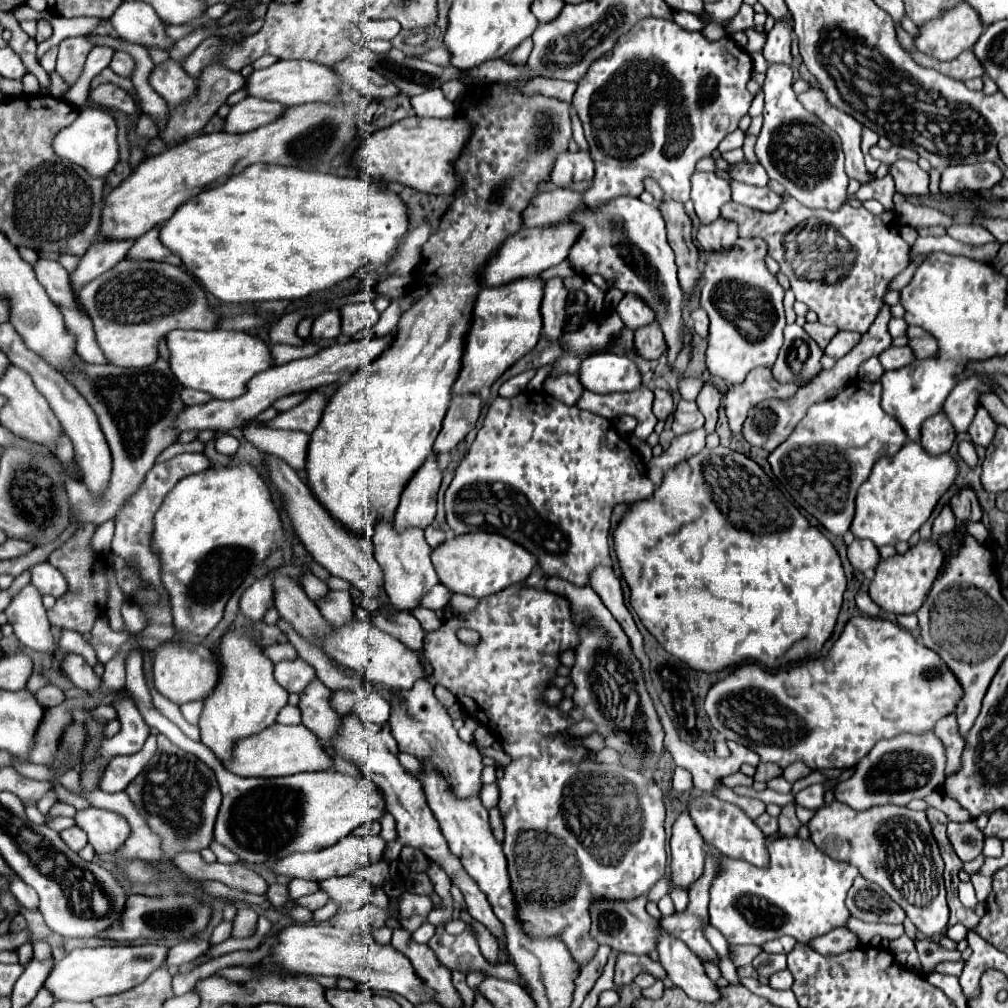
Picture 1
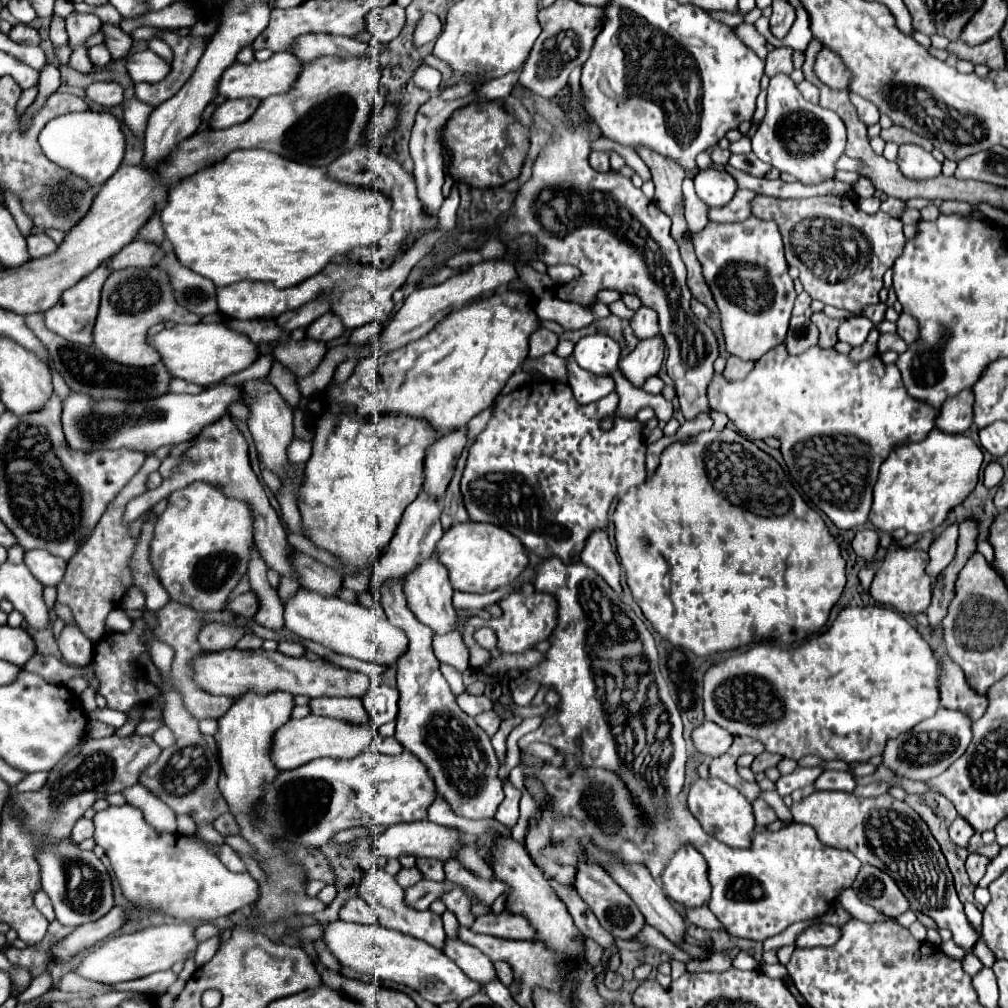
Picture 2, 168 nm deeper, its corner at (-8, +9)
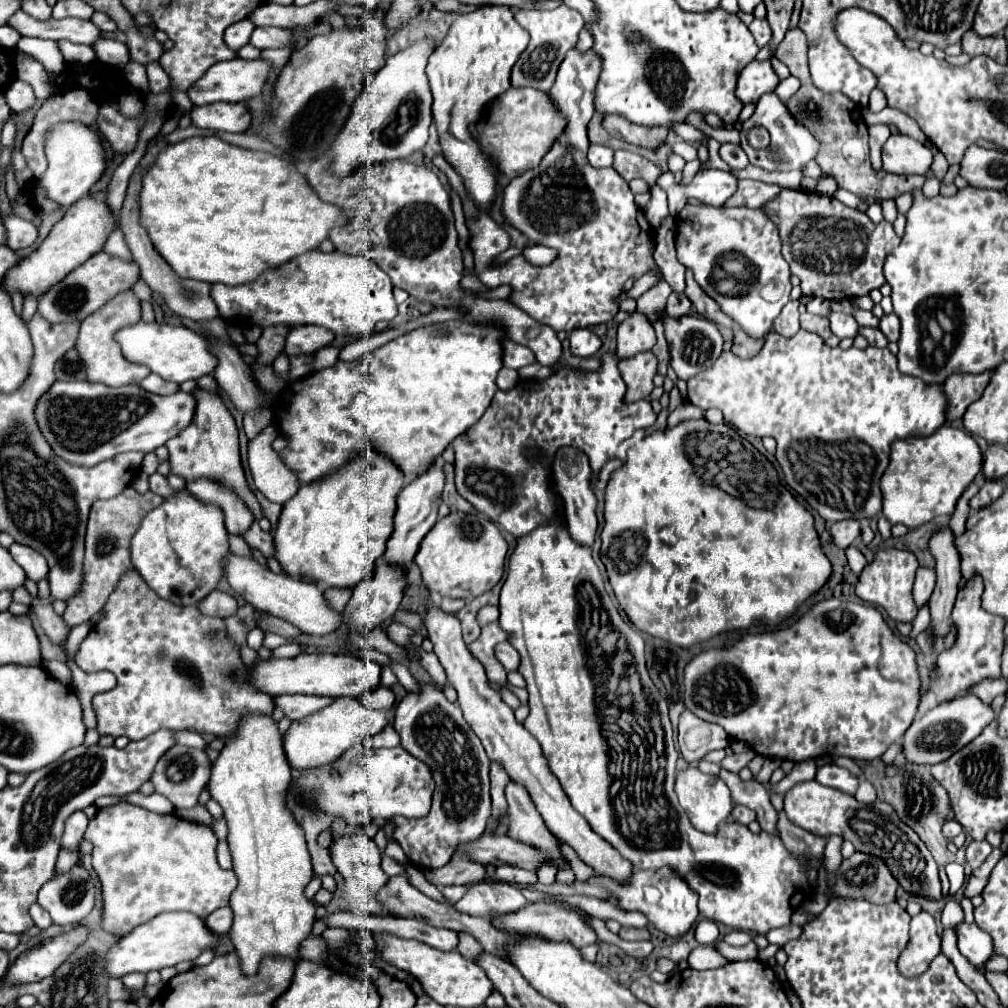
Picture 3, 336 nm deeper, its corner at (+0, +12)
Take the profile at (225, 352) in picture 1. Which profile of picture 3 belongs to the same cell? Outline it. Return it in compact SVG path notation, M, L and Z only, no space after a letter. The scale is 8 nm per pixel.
M137 321L135 325L127 325L115 333L115 341L119 343L123 357L137 365L145 365L151 373L157 373L165 381L183 383L187 379L197 379L201 375L213 373L217 365L217 357L209 351L209 343L197 335L195 331L183 325L169 325L169 323L145 323Z

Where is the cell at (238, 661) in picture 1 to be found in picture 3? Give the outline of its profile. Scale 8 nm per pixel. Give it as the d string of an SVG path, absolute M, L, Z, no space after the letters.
M245 715L237 733L231 737L231 741L225 743L217 761L213 763L209 791L211 799L215 799L223 807L223 817L229 825L227 841L233 855L233 871L239 879L239 885L231 897L231 909L235 913L235 919L229 937L241 961L241 971L247 975L257 973L263 957L289 957L293 961L299 961L301 941L311 935L311 927L315 921L315 905L303 895L307 883L313 879L313 867L305 845L303 829L295 821L293 811L287 807L285 795L289 783L291 767L283 751L281 735L271 715Z

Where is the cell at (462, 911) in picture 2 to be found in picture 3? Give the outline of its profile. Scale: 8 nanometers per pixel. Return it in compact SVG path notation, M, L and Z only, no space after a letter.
M487 879L485 883L471 885L467 895L455 903L455 909L475 917L493 919L497 915L521 911L525 905L527 899L521 895L519 887Z

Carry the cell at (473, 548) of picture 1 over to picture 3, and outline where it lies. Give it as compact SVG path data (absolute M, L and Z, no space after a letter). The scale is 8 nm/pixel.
M449 513L439 519L433 529L421 541L421 547L415 555L415 563L421 569L423 585L451 599L471 601L487 591L491 591L503 577L505 571L507 541L493 521L481 513Z

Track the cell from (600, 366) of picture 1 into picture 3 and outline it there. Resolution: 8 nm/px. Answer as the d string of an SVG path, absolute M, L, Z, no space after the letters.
M587 327L573 329L569 335L569 341L571 341L573 355L579 355L579 357L591 357L601 347L601 339Z

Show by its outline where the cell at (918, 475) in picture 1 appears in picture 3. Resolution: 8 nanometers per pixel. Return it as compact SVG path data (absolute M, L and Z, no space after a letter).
M945 423L929 437L901 439L891 445L891 463L881 479L883 515L891 525L903 523L915 529L933 519L945 519L955 511L955 505L969 483L983 467L983 453L977 441L963 429Z

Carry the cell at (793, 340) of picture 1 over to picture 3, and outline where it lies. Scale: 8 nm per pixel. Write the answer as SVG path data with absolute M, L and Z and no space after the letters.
M789 301L773 321L773 331L783 337L793 337L799 331L799 301Z

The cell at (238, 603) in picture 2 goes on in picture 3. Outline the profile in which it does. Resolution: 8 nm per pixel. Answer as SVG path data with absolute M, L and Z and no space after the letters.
M211 591L205 599L199 601L199 611L207 617L231 617L237 611L237 603L231 595L223 593L223 591Z

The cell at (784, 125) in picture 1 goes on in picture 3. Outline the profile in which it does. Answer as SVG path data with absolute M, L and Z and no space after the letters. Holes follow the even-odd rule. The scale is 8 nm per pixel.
M765 93L765 97L759 99L755 113L741 125L741 147L749 157L749 163L755 167L761 167L765 171L789 171L789 169L799 169L803 167L807 161L811 161L817 155L817 139L813 135L809 135L807 129L801 129L797 125L797 121L793 121L793 117L789 117L785 103L779 101L779 97L775 97L775 93ZM753 127L765 127L771 135L771 143L765 149L753 149L747 141L747 131Z

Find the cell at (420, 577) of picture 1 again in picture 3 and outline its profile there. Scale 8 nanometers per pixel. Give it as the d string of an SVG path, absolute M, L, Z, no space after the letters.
M427 603L423 623L429 631L431 643L435 645L433 651L447 673L447 683L457 691L457 705L461 707L465 721L469 721L469 727L481 739L489 759L499 761L513 781L521 781L521 785L527 785L529 795L533 797L533 803L537 805L547 829L553 831L555 837L569 843L595 873L611 875L619 881L621 877L629 877L633 873L633 869L629 869L629 861L621 861L621 857L617 857L617 851L607 841L601 841L601 837L597 837L593 829L589 829L589 823L573 809L573 805L569 805L569 799L565 797L565 791L561 789L559 781L547 773L545 757L541 753L537 739L515 719L511 707L503 703L501 693L495 687L491 687L483 665L467 651L461 639L459 619L455 615L441 611L435 603Z

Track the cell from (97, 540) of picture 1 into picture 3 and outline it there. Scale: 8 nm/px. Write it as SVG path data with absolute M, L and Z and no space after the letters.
M197 387L191 391L191 395L195 397L195 415L191 425L185 427L177 437L165 443L169 449L171 473L181 475L185 481L193 481L197 477L225 481L225 485L233 487L243 497L243 501L253 511L255 519L261 519L261 507L245 483L245 473L239 461L239 439L237 439L237 427L235 427L233 415L221 401L221 397L213 391L205 391Z

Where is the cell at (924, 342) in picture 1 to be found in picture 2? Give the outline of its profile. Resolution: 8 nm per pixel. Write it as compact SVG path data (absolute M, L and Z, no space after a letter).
M901 314L897 320L897 334L907 344L913 344L919 338L919 322L913 320L913 316L909 316L909 314Z

